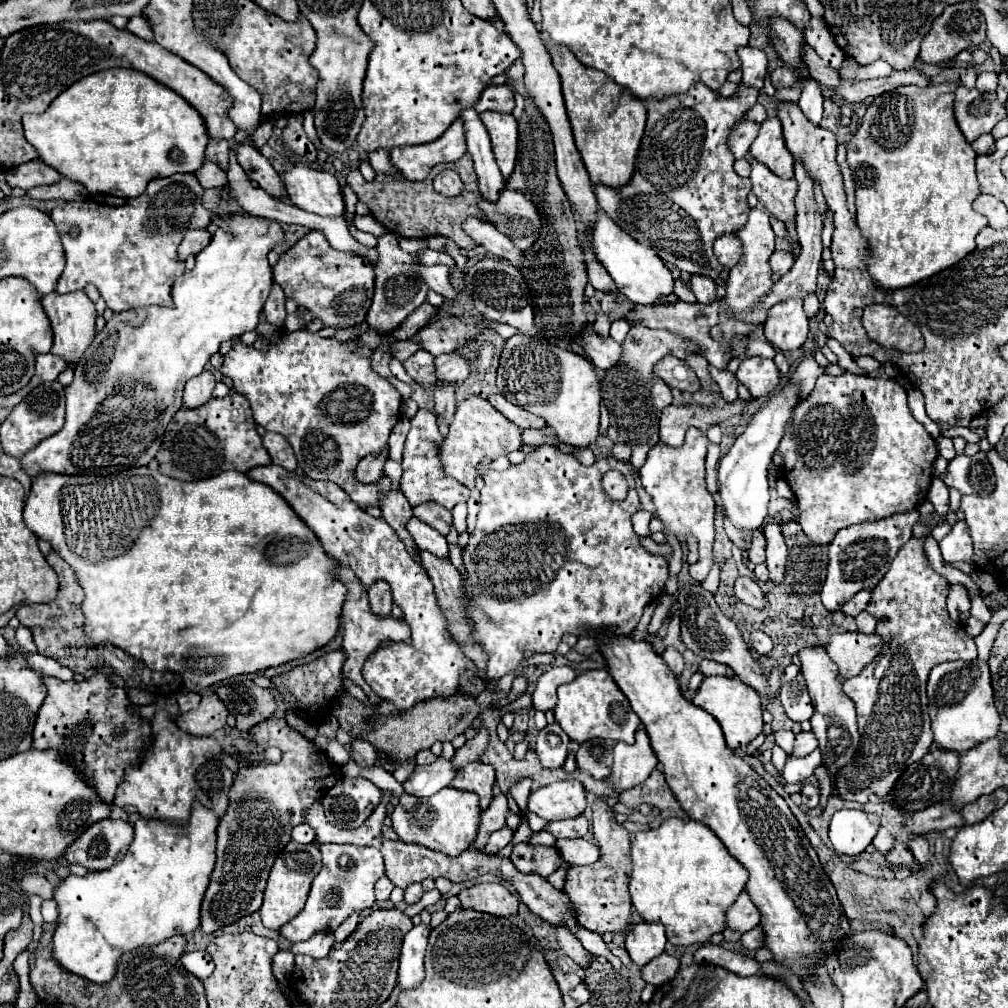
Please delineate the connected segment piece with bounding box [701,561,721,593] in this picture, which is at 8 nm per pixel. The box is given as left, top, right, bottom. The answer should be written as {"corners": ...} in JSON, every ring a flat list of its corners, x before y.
{"corners":[[714,561,709,574,707,575,706,579,701,583,701,586,705,590,711,593,715,593,720,583,720,572,721,568,719,564,716,561]]}

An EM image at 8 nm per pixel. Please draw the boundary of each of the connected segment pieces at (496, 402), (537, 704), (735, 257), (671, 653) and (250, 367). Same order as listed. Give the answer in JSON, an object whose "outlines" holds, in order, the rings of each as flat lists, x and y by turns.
{"outlines":[[[492,394,492,396,488,396,488,402,490,402,502,416,506,416,510,422,518,424,520,428,542,428,542,426,546,426,546,422,544,422,540,416,534,416,534,414,526,412,524,408,520,408,520,406,512,404,512,402,508,402,502,394]],[[552,666,550,670,546,670,536,684,536,690,532,694,534,700,534,708,536,710,552,710,556,706,556,688,560,684,572,682,576,678,576,670,570,666]],[[734,234,720,236,714,244,714,254,724,268,732,268,740,260,740,240]],[[666,648,666,650,662,652,662,658,664,658,664,662,668,664,668,668,672,670,672,674,674,674,674,676,680,676,680,672,682,672,682,668,684,668,684,662,682,662,680,652,674,650,674,648]],[[296,330,272,340,268,352,258,352,254,346,244,346,240,340,234,340,220,368,220,372,232,380,232,388,250,400,256,424,282,434,292,444,298,466,306,476,338,484,360,508,378,504,378,494,390,488,390,478,380,478,376,484,360,484,354,480,354,470,364,456,388,446,388,436,400,418,400,394,388,380,370,368,370,354,372,350,368,348,356,350,354,342,342,344,334,338]]]}

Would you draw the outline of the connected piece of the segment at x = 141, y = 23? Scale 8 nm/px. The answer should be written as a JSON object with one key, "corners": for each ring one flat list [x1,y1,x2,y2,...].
{"corners":[[136,16,136,18,130,18,128,20,126,29,130,30,132,34,140,36,142,40,154,40,154,32,152,32,152,28,150,28,148,20,146,20,146,18,142,18,142,16]]}

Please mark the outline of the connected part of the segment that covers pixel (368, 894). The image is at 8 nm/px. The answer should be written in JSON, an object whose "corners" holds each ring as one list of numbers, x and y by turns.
{"corners":[[320,844,322,852,322,870,312,882,310,896,304,910,280,928,280,934,290,942,302,942,312,938,318,932,336,932,336,928,354,912,372,908,374,884,384,876,384,858,376,848,364,848,354,844]]}

